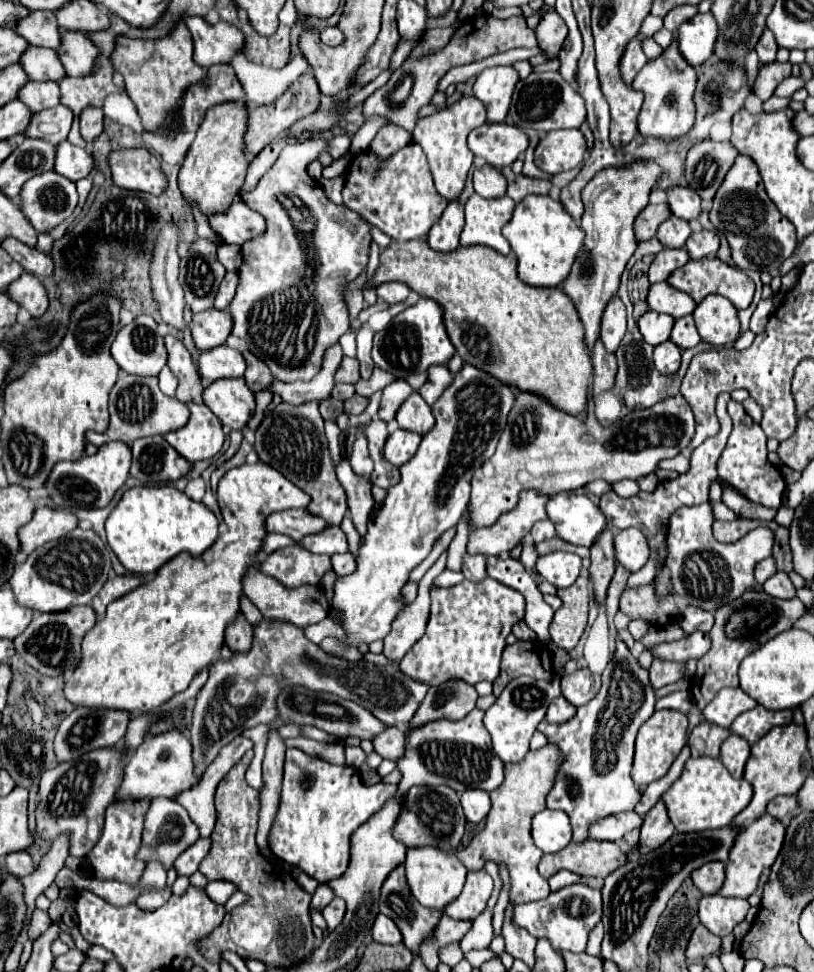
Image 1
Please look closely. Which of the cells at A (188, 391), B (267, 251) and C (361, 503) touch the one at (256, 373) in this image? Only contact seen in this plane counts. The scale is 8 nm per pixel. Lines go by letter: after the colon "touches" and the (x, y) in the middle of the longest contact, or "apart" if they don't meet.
A: apart
B: touches (263, 361)
C: apart

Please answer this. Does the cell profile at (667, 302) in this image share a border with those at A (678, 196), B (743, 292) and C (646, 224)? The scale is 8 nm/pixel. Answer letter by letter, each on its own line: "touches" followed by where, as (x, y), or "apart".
A: apart
B: touches (682, 290)
C: apart

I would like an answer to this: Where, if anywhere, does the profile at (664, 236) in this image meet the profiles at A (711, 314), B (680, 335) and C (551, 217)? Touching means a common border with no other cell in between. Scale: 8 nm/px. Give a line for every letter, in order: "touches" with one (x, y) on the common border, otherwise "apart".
A: apart
B: apart
C: apart

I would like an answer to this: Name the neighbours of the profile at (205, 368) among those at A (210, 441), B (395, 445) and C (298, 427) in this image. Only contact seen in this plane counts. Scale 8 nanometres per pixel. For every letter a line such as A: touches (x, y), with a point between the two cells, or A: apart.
A: apart
B: apart
C: apart

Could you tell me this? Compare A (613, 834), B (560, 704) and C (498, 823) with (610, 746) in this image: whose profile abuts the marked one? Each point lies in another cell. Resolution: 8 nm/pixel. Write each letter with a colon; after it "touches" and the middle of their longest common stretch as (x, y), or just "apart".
A: touches (604, 818)
B: touches (562, 721)
C: touches (558, 769)

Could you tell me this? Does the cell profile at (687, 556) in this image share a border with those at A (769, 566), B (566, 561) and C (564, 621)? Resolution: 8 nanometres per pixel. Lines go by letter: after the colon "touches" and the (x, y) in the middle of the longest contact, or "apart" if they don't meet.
A: touches (755, 568)
B: apart
C: apart

